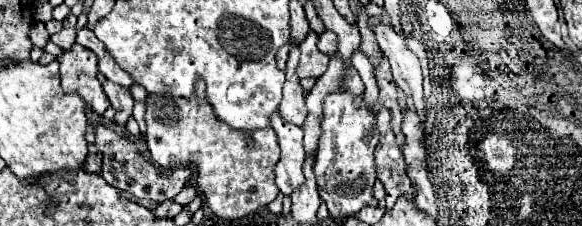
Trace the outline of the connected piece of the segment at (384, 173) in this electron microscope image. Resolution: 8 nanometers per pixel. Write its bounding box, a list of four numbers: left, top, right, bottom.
[375,100,411,210]

